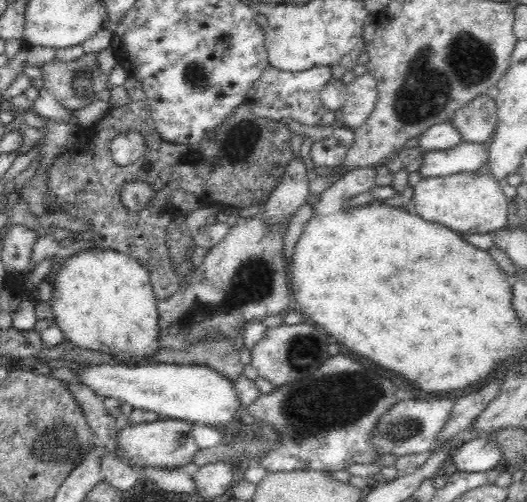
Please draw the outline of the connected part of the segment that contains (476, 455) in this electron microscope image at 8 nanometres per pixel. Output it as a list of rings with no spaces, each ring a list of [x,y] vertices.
[[[478,435],[457,447],[450,462],[463,472],[493,471],[504,458],[501,446],[492,438]]]

